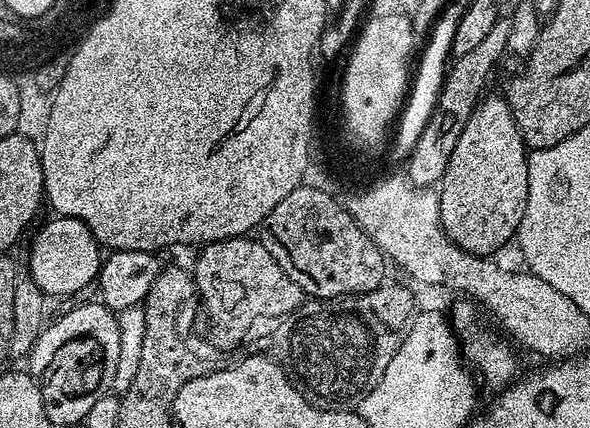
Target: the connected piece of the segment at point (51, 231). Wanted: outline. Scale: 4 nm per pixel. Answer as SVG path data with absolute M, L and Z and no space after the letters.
M53 218L38 232L33 242L28 269L47 296L69 296L94 283L103 256L99 254L100 245L89 226L74 218Z

